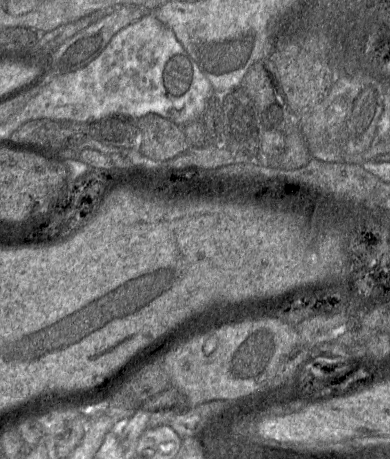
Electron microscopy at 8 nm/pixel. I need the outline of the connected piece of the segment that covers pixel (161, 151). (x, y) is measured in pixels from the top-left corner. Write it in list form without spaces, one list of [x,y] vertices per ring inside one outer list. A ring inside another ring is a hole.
[[[156,114],[137,120],[140,131],[140,152],[157,161],[173,159],[191,146],[183,128]]]

